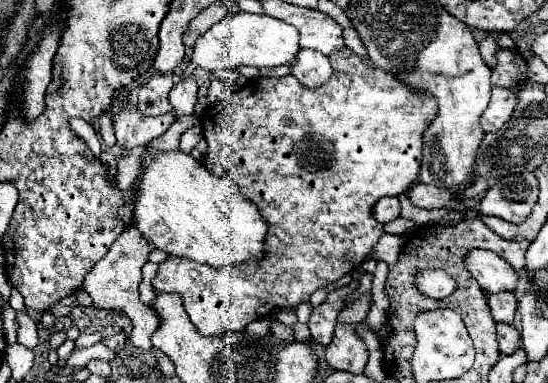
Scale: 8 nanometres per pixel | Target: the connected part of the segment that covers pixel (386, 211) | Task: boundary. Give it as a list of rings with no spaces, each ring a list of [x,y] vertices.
[[[385,197],[379,199],[373,207],[373,217],[379,219],[379,223],[389,223],[399,217],[399,199],[397,197]]]

